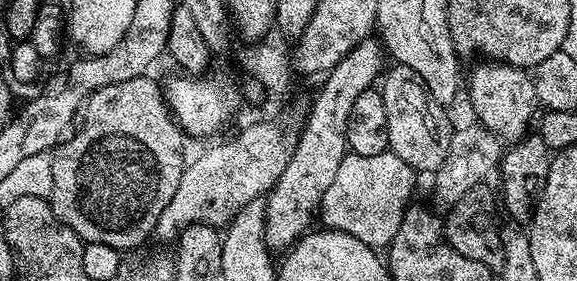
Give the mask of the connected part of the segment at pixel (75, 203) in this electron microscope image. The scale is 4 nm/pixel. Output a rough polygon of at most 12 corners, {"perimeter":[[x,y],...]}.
{"perimeter":[[142,76],[90,94],[52,151],[82,243],[143,245],[187,138]]}

